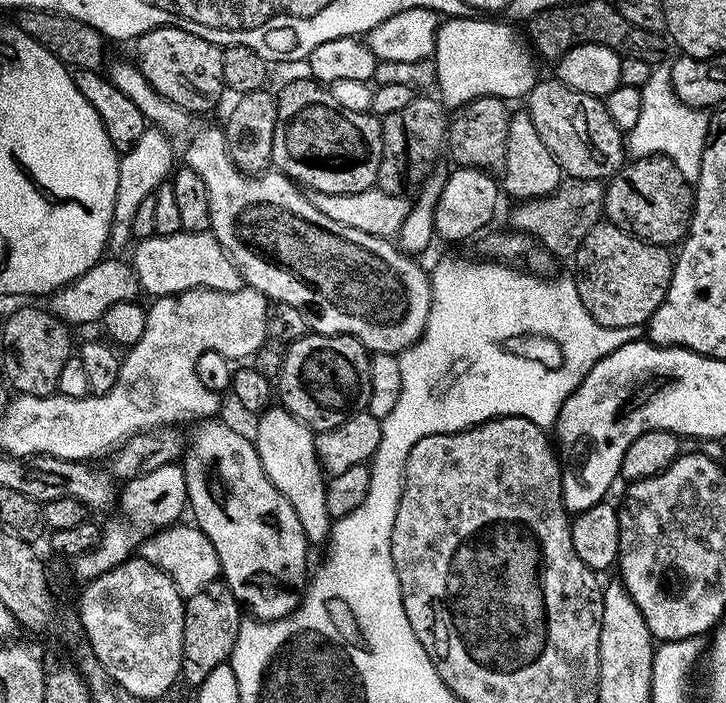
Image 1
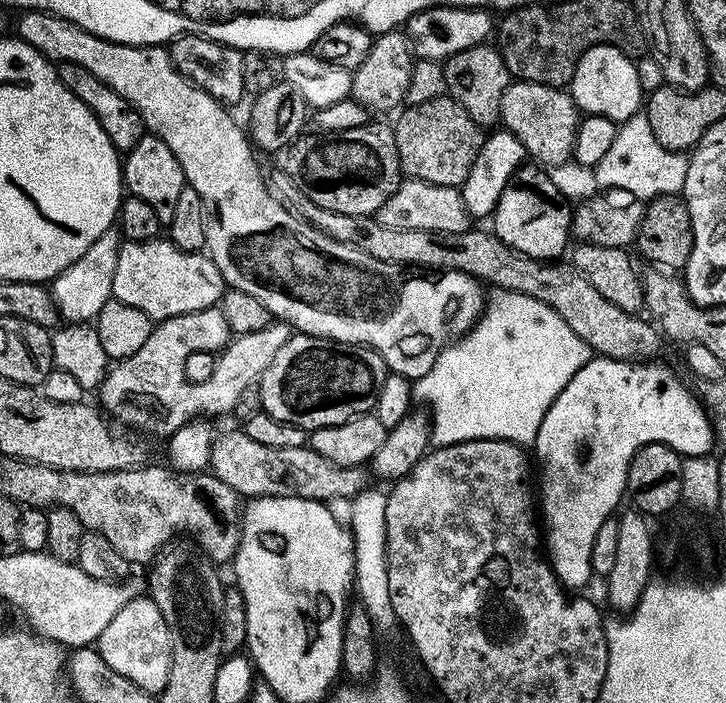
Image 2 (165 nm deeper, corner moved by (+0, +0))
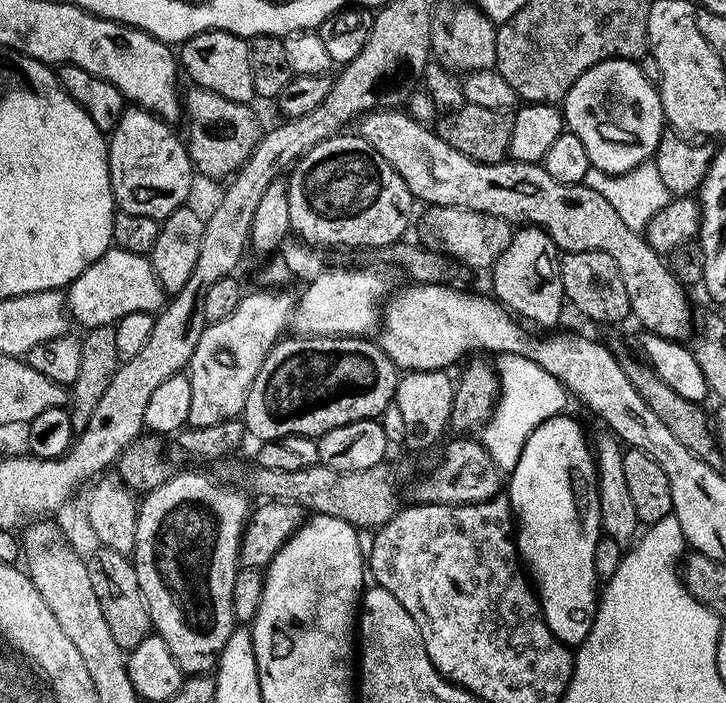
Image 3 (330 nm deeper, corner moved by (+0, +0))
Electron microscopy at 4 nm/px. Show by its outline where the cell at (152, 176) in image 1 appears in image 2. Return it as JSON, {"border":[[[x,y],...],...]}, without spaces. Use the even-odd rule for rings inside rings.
{"border":[[[108,229],[87,248],[78,262],[72,263],[51,281],[52,300],[55,302],[57,313],[65,321],[69,323],[91,321],[101,312],[102,306],[111,299],[121,243],[119,233],[115,229]]]}

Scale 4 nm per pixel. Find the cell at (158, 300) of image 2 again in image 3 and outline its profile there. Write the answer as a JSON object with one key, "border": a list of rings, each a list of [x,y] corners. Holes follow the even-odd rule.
{"border":[[[113,246],[100,255],[78,279],[67,285],[66,303],[71,319],[75,323],[77,320],[81,329],[87,330],[107,324],[115,325],[126,314],[159,313],[166,303],[166,293],[158,282],[148,256],[130,254],[130,250]]]}

